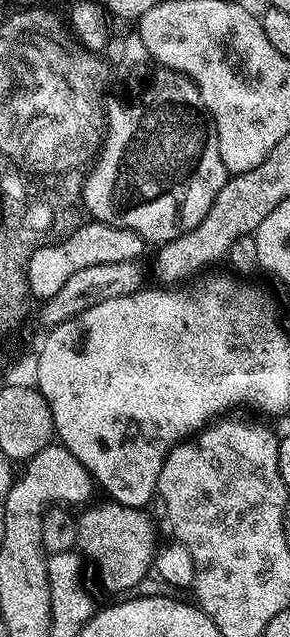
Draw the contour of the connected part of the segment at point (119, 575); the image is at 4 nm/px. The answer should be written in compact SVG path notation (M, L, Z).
M104 499L101 505L91 505L87 506L89 509L84 514L79 514L76 543L79 552L89 562L96 561L109 591L119 595L153 572L158 548L156 529L144 509L119 505L111 499Z

